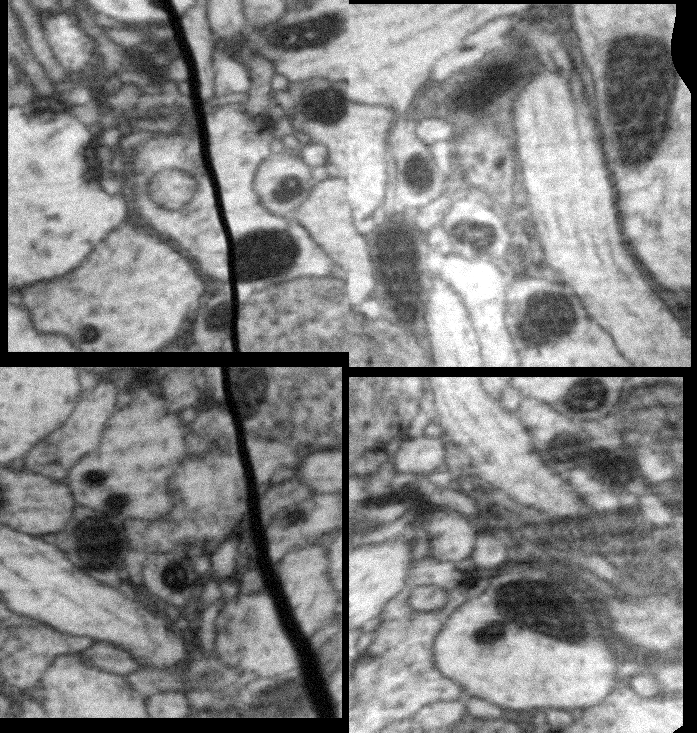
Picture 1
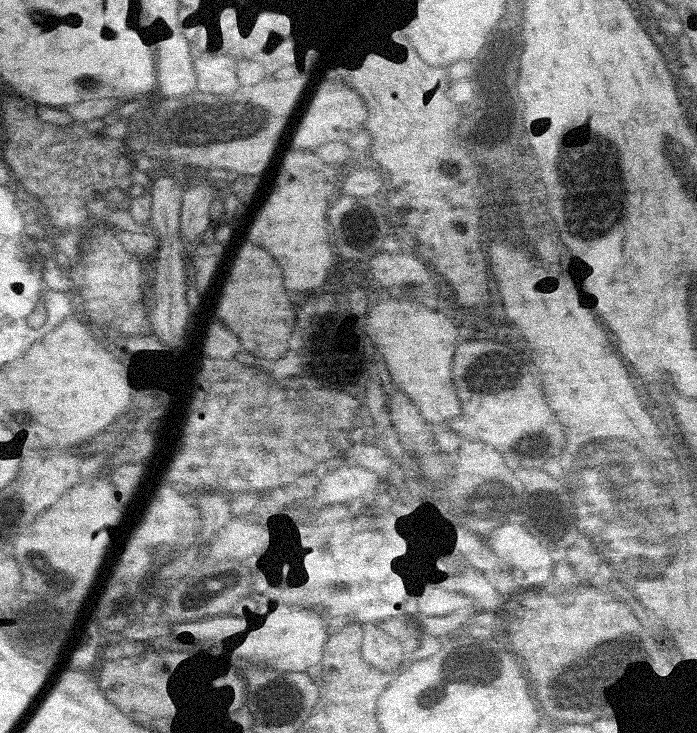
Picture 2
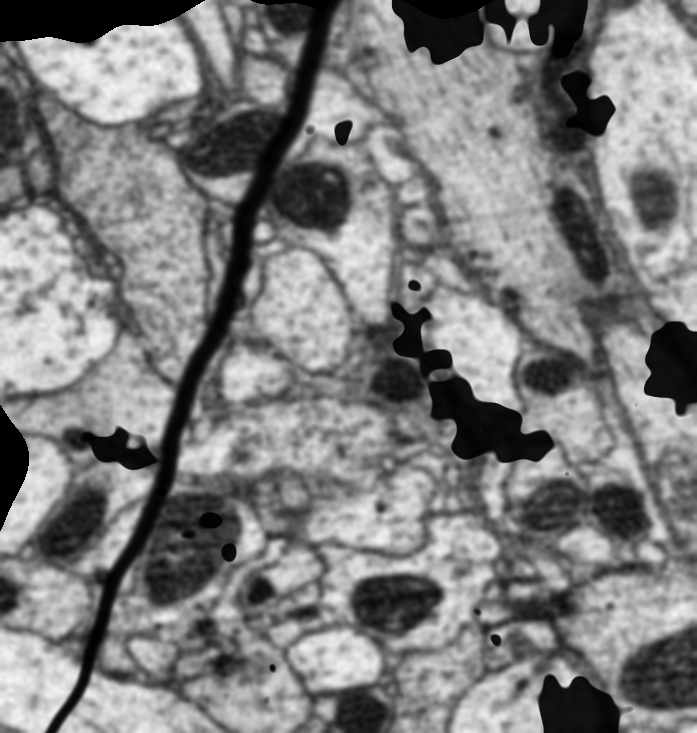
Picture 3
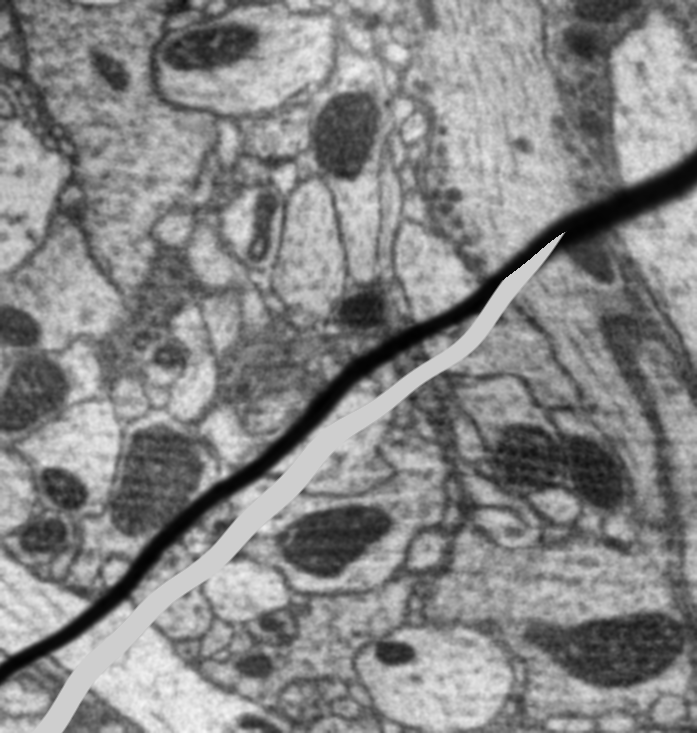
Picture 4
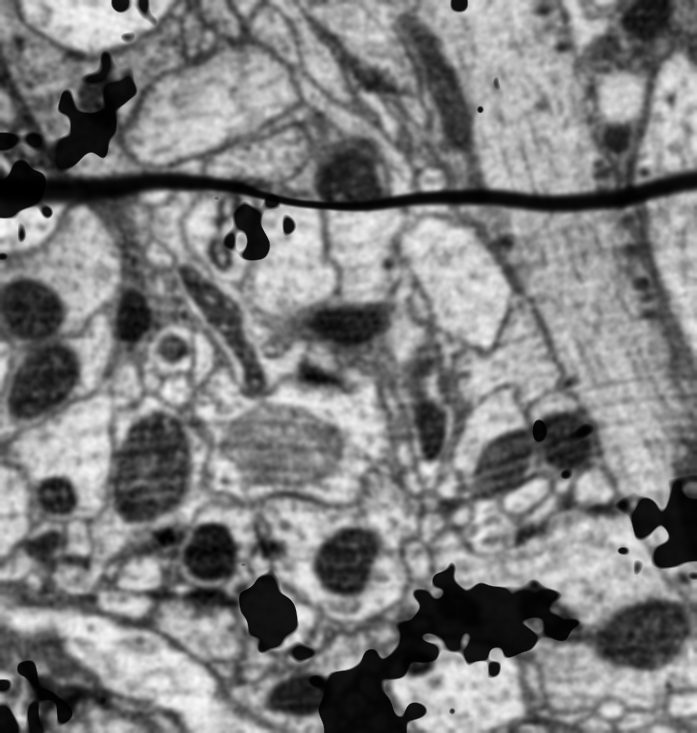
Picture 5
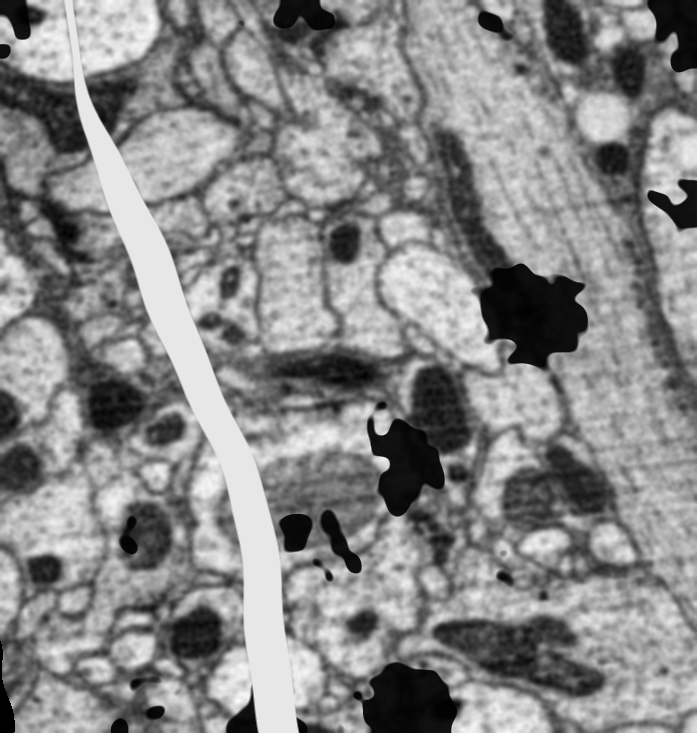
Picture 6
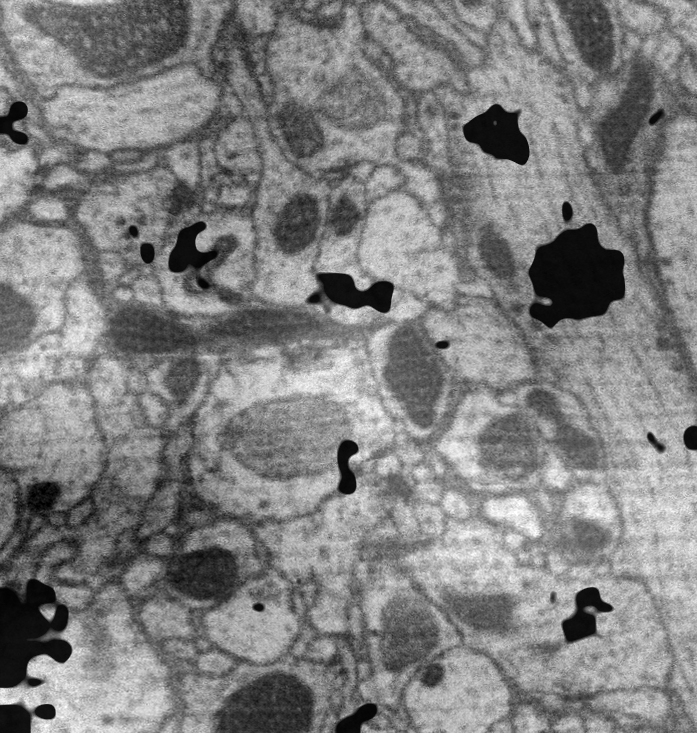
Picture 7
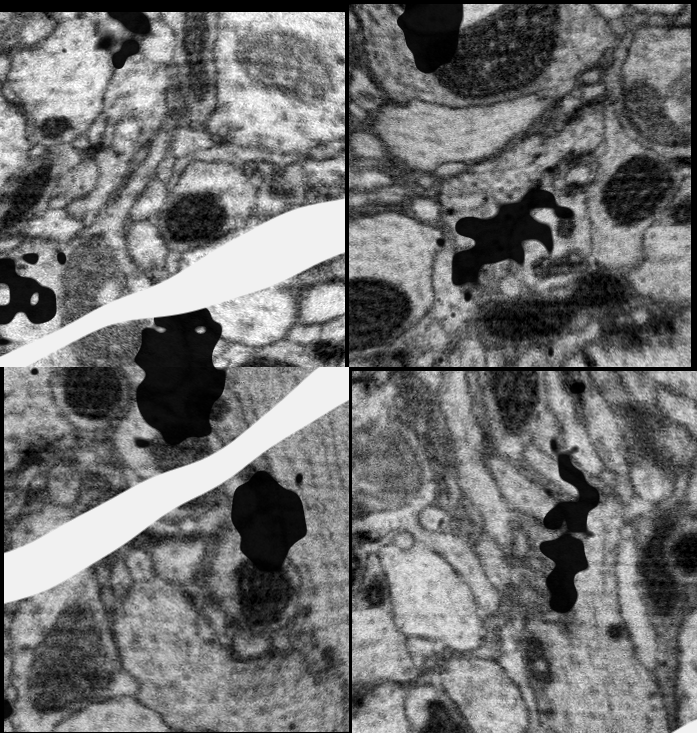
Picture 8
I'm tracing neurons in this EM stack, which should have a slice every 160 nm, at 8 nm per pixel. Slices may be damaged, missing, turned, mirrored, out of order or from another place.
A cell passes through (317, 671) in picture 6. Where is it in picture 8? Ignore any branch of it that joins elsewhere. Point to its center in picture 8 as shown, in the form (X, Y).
(253, 319)

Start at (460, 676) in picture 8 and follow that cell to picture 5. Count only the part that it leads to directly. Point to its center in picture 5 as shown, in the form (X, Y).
(519, 355)

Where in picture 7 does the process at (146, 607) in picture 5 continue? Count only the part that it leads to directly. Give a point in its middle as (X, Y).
(73, 596)

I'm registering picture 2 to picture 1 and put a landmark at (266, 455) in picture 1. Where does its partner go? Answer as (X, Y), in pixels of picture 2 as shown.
(193, 520)

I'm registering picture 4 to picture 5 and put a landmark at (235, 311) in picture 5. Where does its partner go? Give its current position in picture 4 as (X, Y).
(255, 315)

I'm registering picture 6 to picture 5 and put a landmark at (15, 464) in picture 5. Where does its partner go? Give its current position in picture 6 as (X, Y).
(6, 545)

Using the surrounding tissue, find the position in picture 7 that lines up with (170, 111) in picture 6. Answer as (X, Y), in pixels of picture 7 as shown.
(188, 60)

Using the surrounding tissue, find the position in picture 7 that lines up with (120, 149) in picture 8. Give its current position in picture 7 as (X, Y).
(108, 515)

